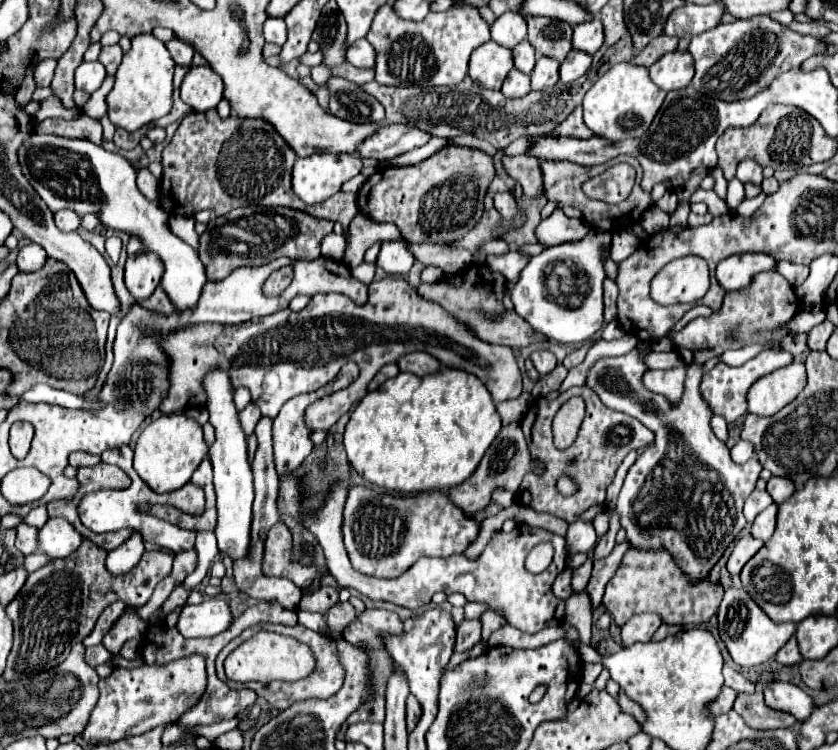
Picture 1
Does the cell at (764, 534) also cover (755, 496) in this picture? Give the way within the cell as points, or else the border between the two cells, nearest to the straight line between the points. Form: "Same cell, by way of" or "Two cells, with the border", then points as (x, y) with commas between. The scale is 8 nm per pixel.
Two cells, with the border (751, 524), (756, 520), (756, 517), (762, 511), (764, 511), (764, 509), (767, 509), (770, 505), (775, 504)

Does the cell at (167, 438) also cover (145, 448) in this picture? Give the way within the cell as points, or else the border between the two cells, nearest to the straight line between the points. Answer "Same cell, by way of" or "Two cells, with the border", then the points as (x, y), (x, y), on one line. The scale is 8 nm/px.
Same cell, by way of (155, 440)

